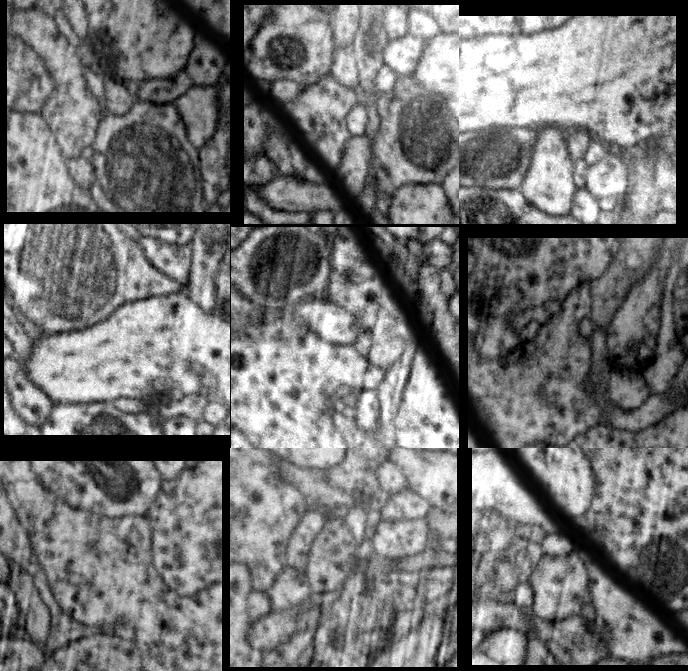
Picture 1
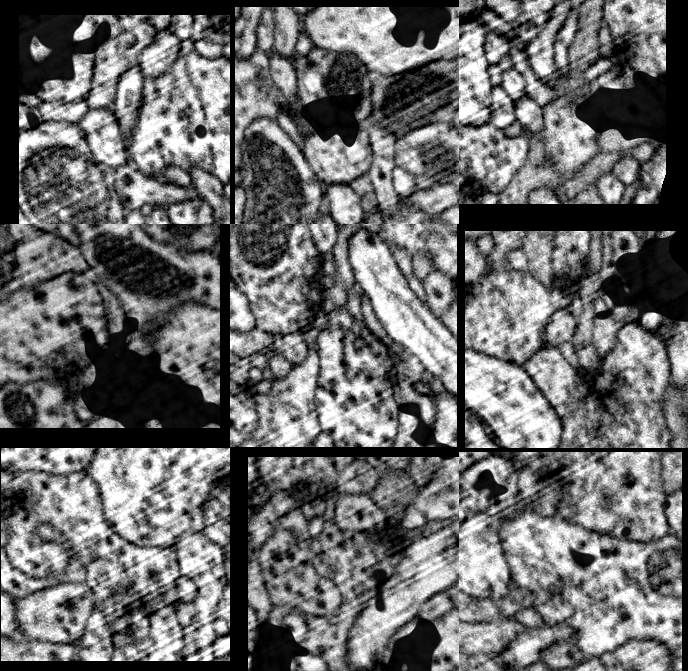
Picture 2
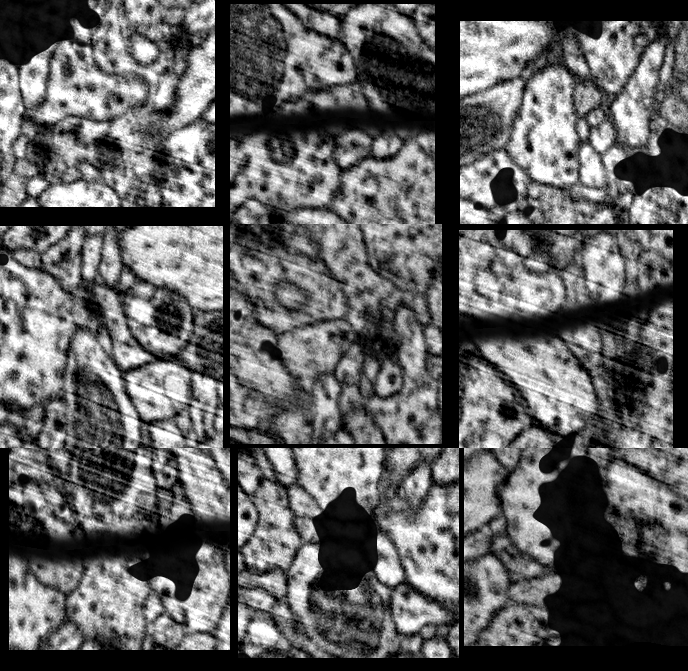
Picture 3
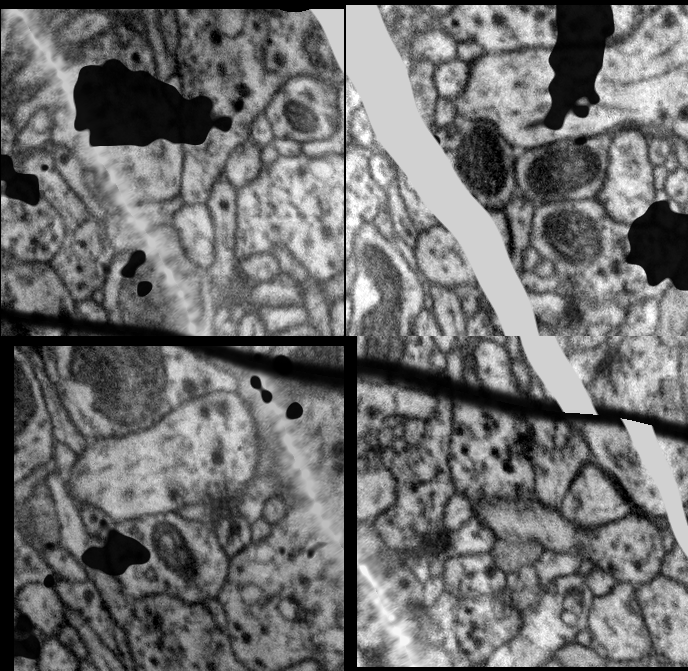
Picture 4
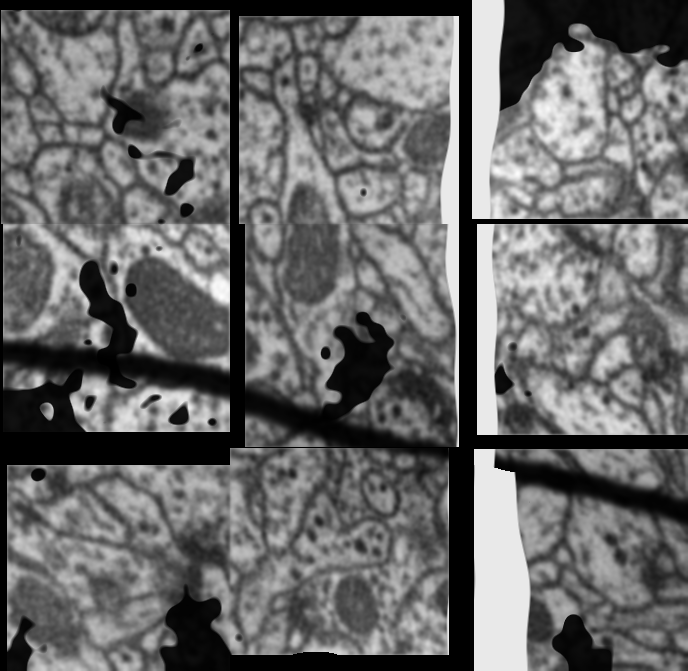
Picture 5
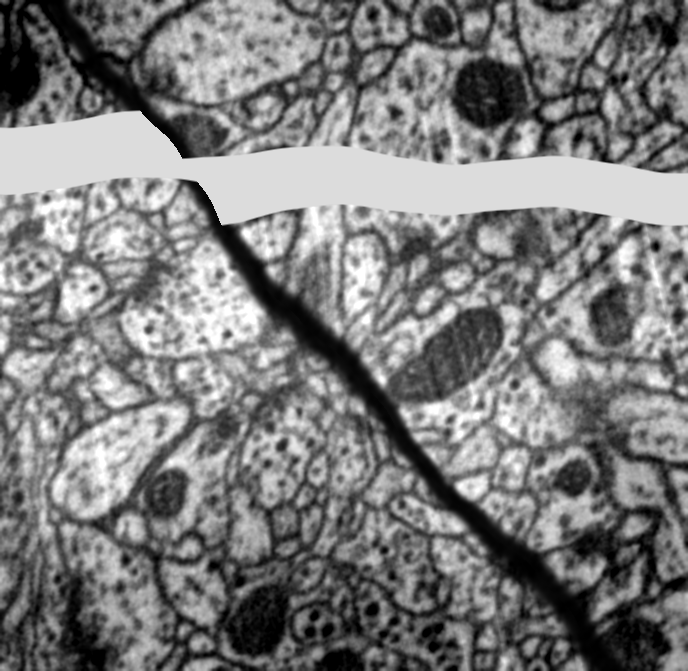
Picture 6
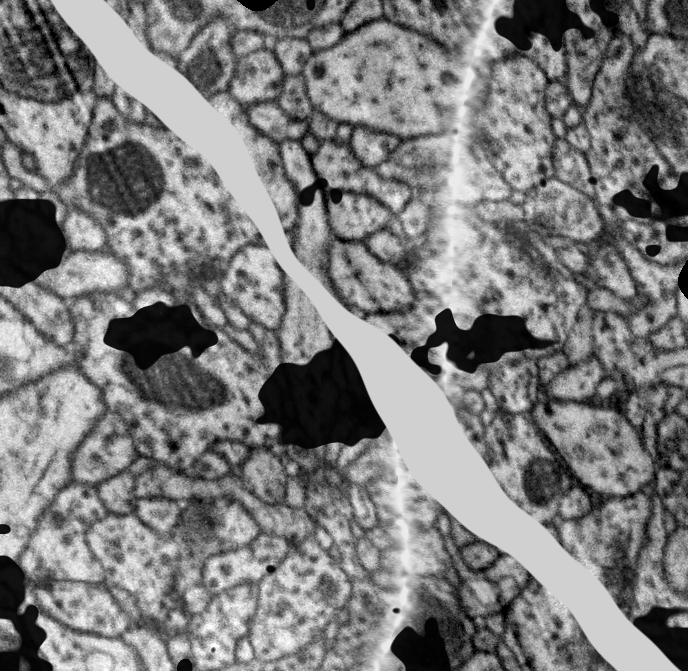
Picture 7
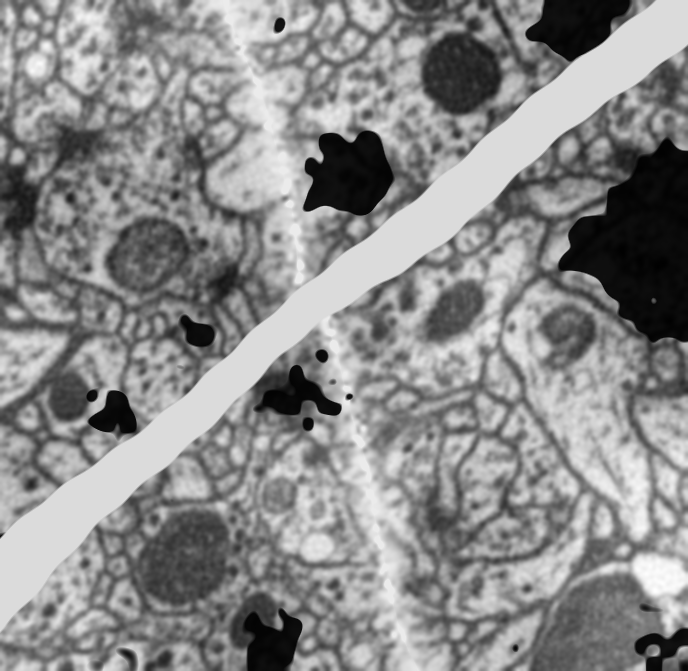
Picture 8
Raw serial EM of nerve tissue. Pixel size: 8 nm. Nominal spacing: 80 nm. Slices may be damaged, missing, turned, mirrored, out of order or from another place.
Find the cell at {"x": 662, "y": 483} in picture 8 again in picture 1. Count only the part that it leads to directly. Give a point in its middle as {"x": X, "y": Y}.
{"x": 99, "y": 570}

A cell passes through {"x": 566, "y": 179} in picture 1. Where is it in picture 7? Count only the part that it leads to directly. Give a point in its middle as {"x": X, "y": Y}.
{"x": 515, "y": 128}

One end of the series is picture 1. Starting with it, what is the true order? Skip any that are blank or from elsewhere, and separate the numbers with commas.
1, 4, 2, 3, 5, 6, 7, 8

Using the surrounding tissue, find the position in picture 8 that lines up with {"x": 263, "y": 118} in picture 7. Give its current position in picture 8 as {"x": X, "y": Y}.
{"x": 356, "y": 38}

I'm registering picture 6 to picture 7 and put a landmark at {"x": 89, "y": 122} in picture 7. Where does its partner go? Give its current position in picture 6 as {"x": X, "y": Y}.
{"x": 518, "y": 31}

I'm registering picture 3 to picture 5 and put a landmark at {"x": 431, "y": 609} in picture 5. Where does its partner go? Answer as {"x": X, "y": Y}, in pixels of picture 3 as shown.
{"x": 194, "y": 154}

